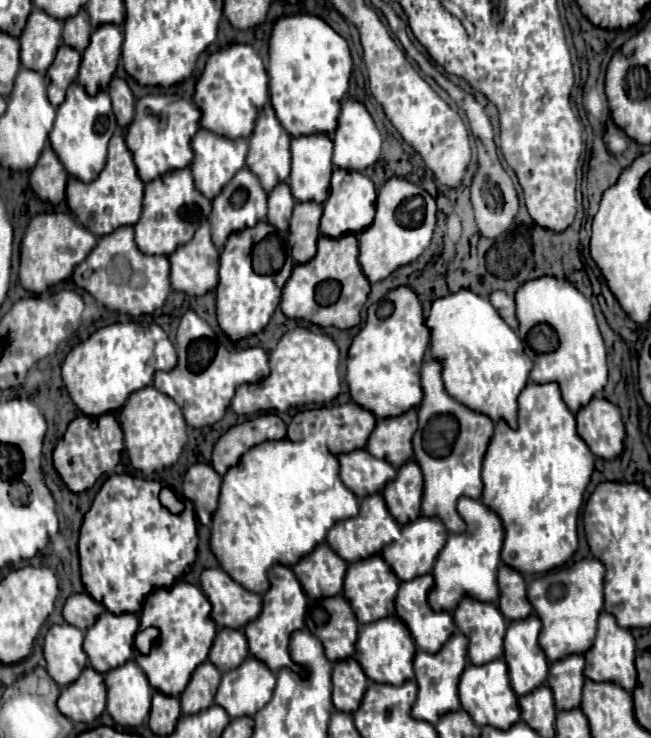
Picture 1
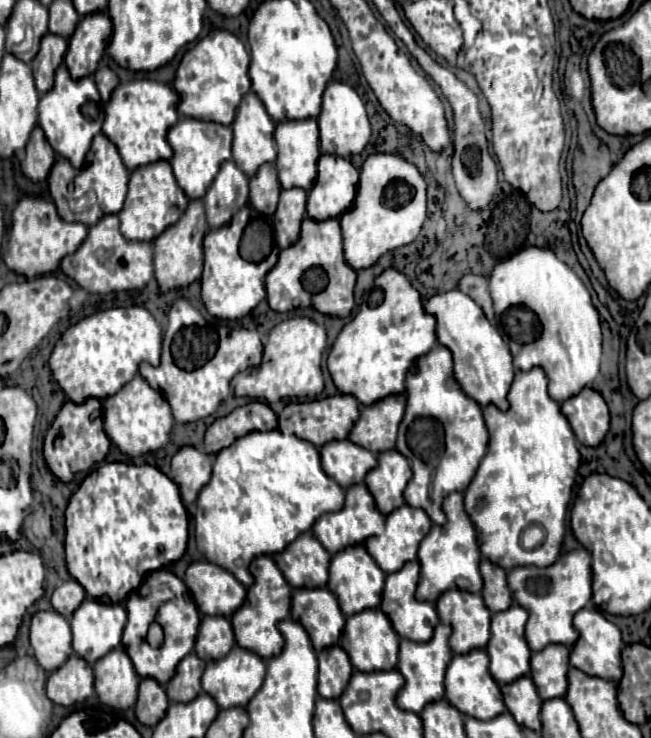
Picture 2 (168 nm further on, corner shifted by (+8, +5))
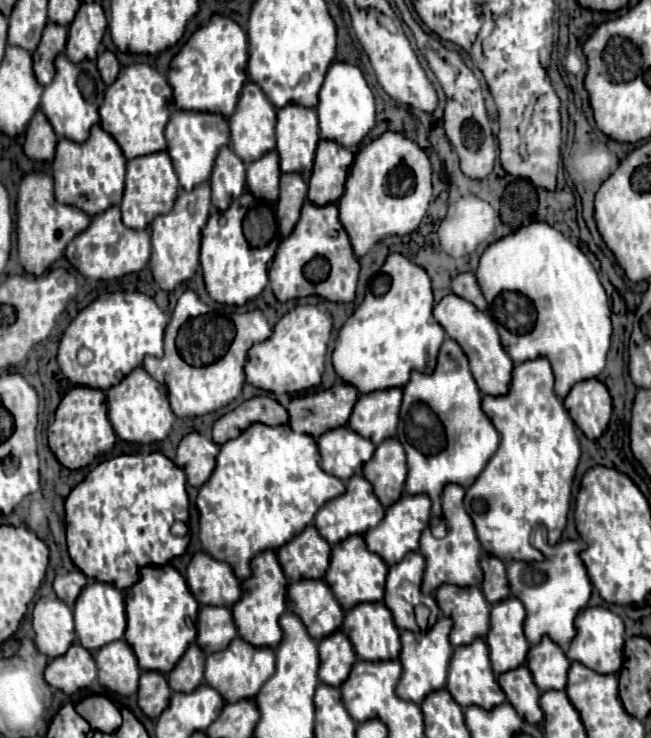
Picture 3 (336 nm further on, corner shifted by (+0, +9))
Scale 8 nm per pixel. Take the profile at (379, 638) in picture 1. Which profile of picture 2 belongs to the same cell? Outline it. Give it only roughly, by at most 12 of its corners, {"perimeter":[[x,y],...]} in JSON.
{"perimeter":[[380,607],[346,619],[340,647],[358,671],[392,671],[400,637]]}

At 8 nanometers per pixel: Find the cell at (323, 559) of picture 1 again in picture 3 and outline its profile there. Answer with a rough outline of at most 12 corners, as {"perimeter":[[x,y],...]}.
{"perimeter":[[308,525],[278,549],[290,581],[322,579],[330,545]]}

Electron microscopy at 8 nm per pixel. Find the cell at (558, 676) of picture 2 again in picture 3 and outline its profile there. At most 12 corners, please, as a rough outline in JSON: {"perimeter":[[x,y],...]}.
{"perimeter":[[552,639],[530,647],[540,691],[566,687],[570,661]]}

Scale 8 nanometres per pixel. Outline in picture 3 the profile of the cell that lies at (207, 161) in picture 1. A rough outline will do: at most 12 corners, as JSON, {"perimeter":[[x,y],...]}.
{"perimeter":[[180,111],[166,125],[178,183],[208,181],[218,147],[228,145],[222,115]]}

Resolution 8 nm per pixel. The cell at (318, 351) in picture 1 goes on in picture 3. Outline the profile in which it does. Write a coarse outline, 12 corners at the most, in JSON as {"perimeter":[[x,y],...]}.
{"perimeter":[[294,307],[248,351],[274,395],[320,385],[332,319]]}

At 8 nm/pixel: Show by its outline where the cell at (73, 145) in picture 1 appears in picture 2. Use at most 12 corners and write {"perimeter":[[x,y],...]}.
{"perimeter":[[58,67],[38,125],[76,169],[102,131],[92,77]]}

